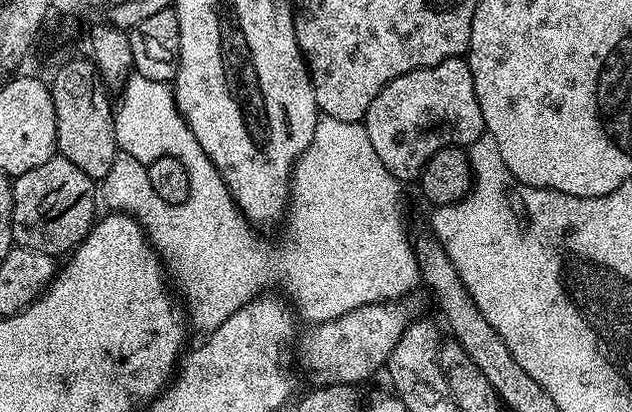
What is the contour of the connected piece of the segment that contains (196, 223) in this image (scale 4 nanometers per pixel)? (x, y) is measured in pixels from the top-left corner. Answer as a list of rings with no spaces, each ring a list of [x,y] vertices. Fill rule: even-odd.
[[[137,72],[125,80],[122,88],[124,90],[120,102],[117,101],[113,113],[117,149],[132,154],[132,157],[145,165],[162,156],[176,158],[186,169],[190,189],[186,194],[186,201],[168,204],[164,197],[154,193],[153,187],[146,186],[144,182],[100,182],[100,200],[109,207],[109,211],[123,212],[139,222],[149,243],[157,251],[171,277],[173,274],[186,298],[184,304],[189,323],[202,330],[201,333],[212,332],[222,322],[226,322],[230,314],[234,314],[234,310],[248,304],[256,295],[289,281],[292,282],[299,317],[308,319],[312,324],[332,321],[358,306],[399,301],[411,288],[421,287],[422,277],[416,249],[410,236],[408,240],[404,216],[400,213],[401,181],[392,176],[386,166],[382,166],[382,158],[378,158],[374,151],[370,134],[366,134],[363,123],[342,122],[325,115],[317,119],[310,146],[306,146],[306,150],[292,167],[288,210],[282,224],[285,236],[280,242],[272,243],[260,240],[253,225],[240,212],[217,168],[206,157],[206,152],[198,145],[198,140],[178,112],[173,89],[165,81],[148,79]],[[360,220],[378,220],[388,224],[386,244],[390,246],[390,250],[382,252],[380,256],[376,248],[370,258],[366,258],[370,262],[364,262],[364,254],[362,258],[358,258],[356,246],[350,244],[350,234],[354,234],[350,232],[350,222]]]

